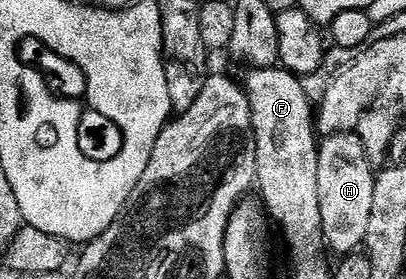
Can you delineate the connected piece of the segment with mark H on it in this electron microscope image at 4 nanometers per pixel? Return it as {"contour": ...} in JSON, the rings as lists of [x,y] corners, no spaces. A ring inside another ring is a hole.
{"contour":[[[337,131],[325,136],[320,141],[320,206],[324,223],[324,235],[327,246],[339,255],[352,255],[356,249],[365,244],[370,231],[370,217],[374,215],[374,191],[376,187],[377,170],[372,170],[364,149],[360,146],[361,138],[352,131]]]}

